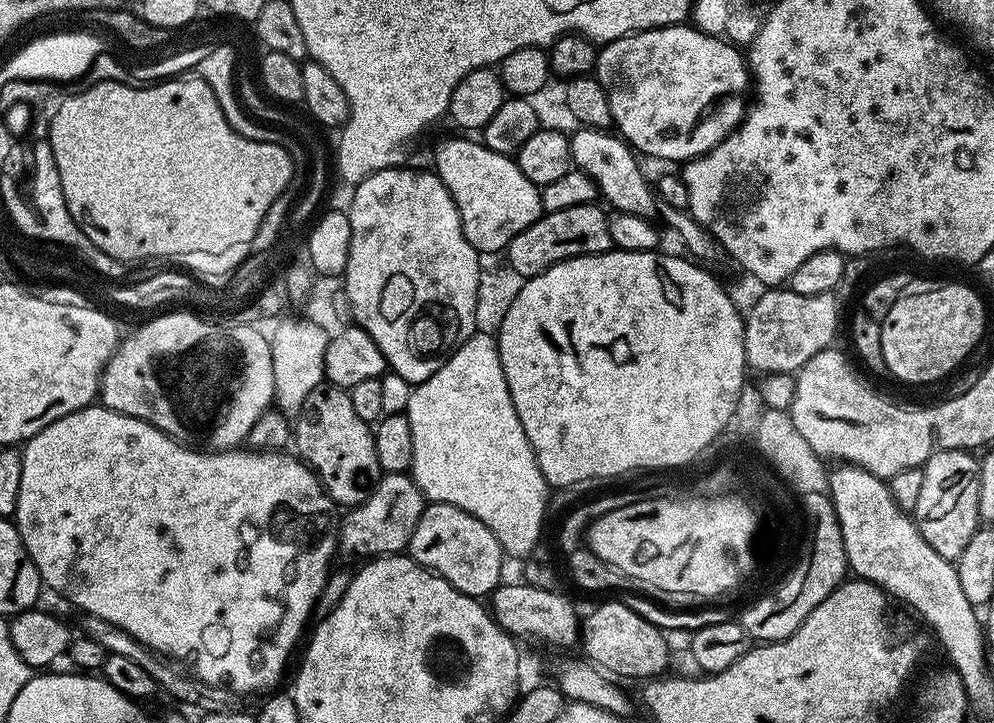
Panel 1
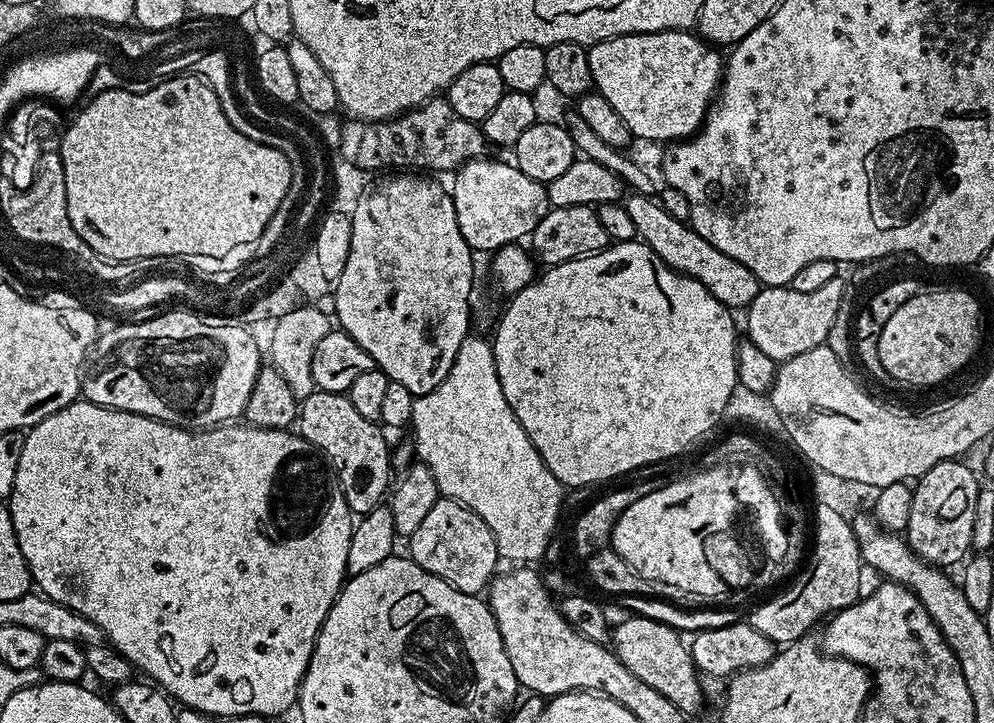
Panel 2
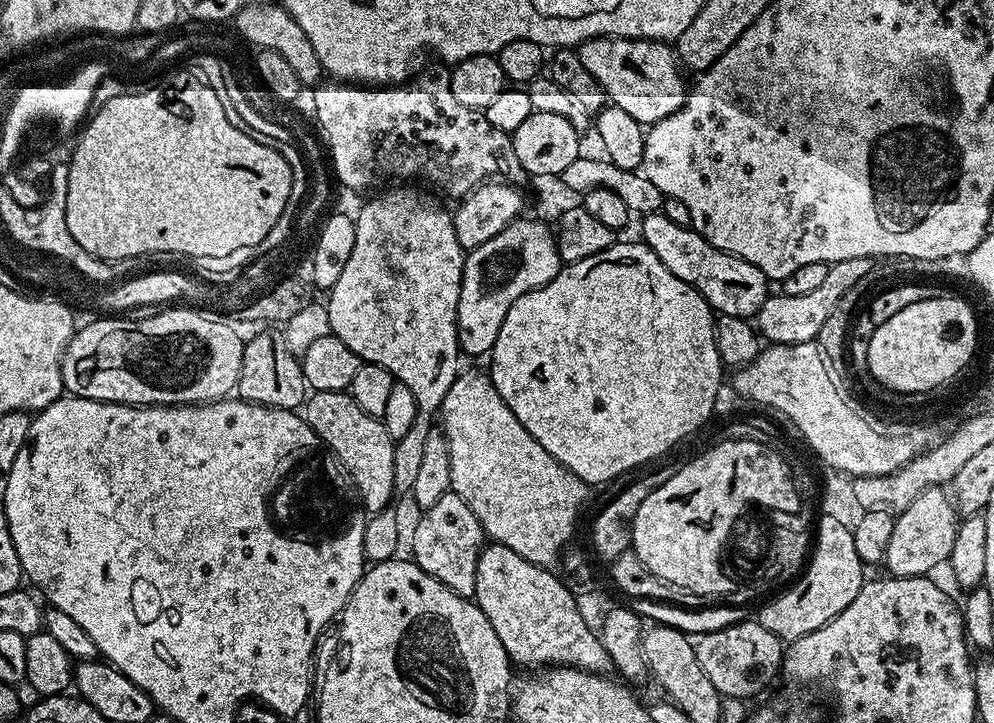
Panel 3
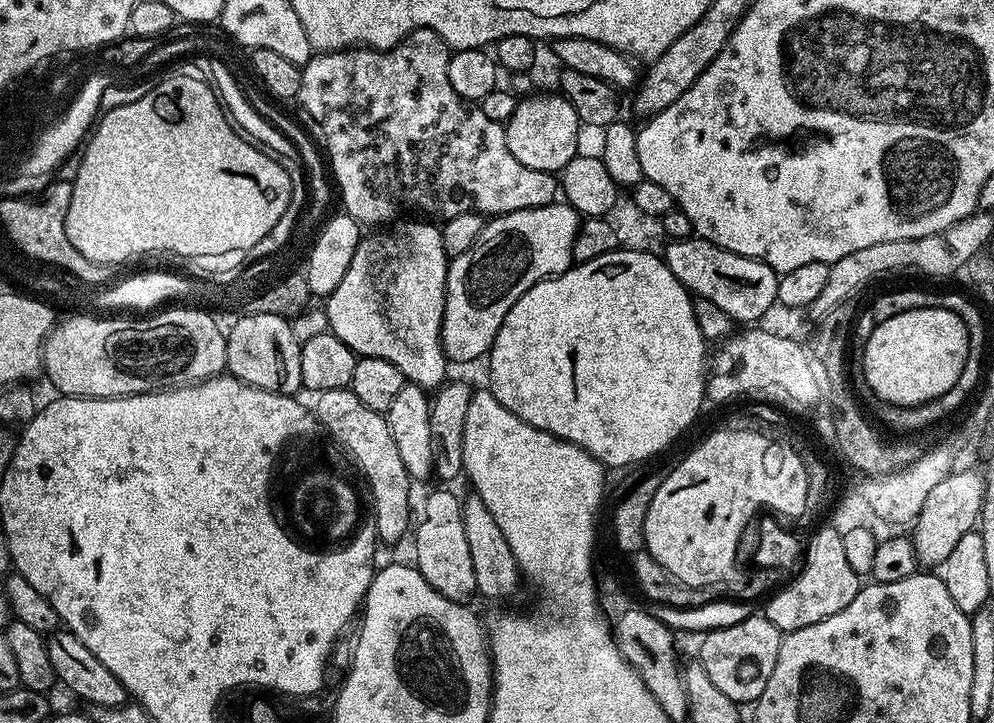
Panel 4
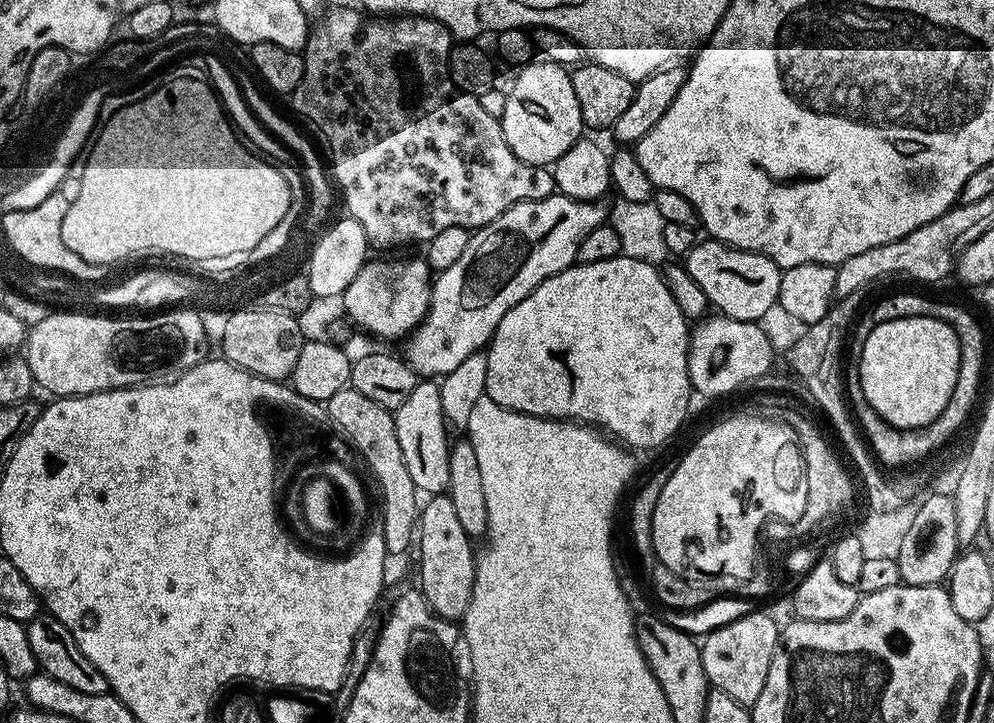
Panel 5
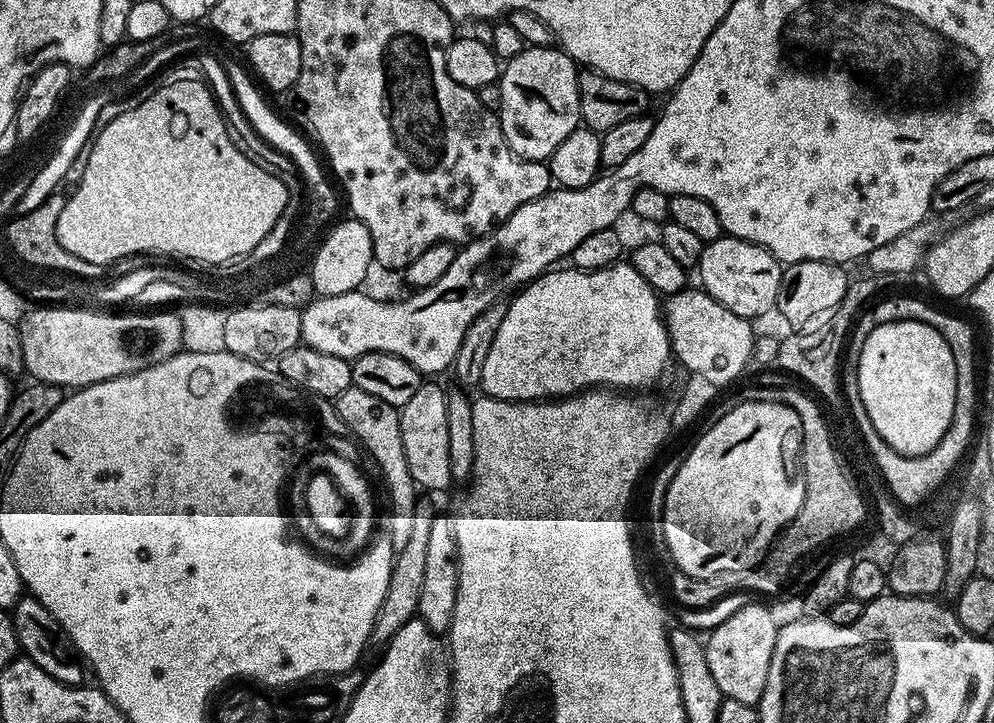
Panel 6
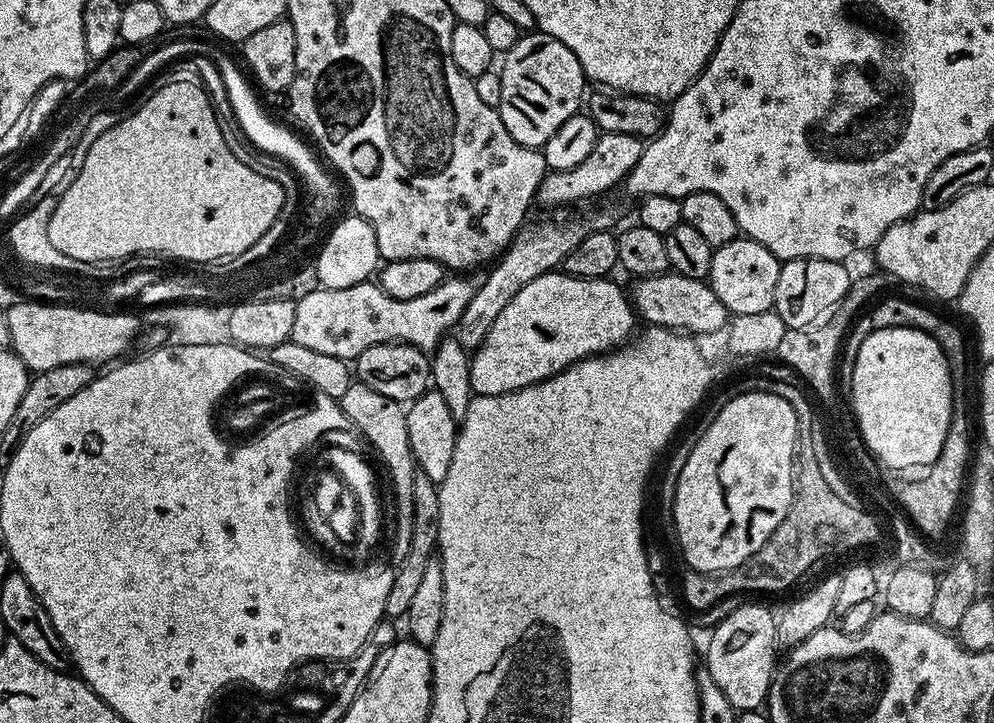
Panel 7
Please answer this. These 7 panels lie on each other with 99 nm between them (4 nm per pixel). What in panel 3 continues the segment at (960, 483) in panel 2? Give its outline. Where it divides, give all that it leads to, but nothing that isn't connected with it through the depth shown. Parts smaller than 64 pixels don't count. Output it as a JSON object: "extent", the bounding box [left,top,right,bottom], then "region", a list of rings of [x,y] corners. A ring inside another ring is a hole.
{"extent":[882,487,961,576],"region":[[[943,487],[928,488],[919,493],[918,498],[914,499],[910,506],[898,512],[894,522],[894,534],[890,534],[890,546],[886,546],[886,554],[882,561],[883,567],[888,567],[887,571],[891,575],[926,576],[935,573],[935,568],[939,564],[943,565],[947,561],[950,550],[954,550],[954,538],[956,531],[960,529],[961,517],[958,515],[955,499],[944,491]]]}

